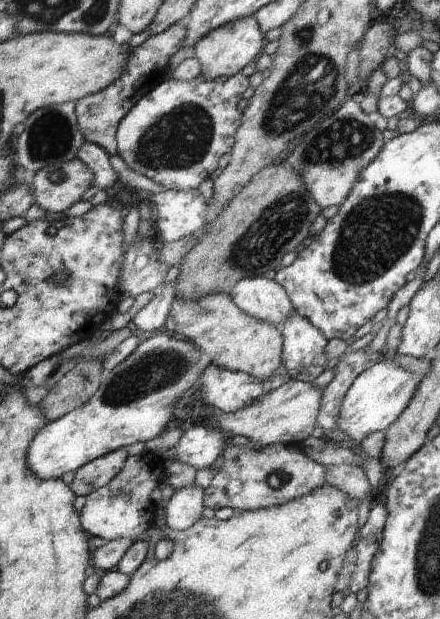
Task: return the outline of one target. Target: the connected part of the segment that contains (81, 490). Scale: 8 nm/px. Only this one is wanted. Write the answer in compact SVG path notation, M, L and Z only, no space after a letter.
M119 449L81 467L70 485L77 496L88 497L109 484L124 469L127 450Z

